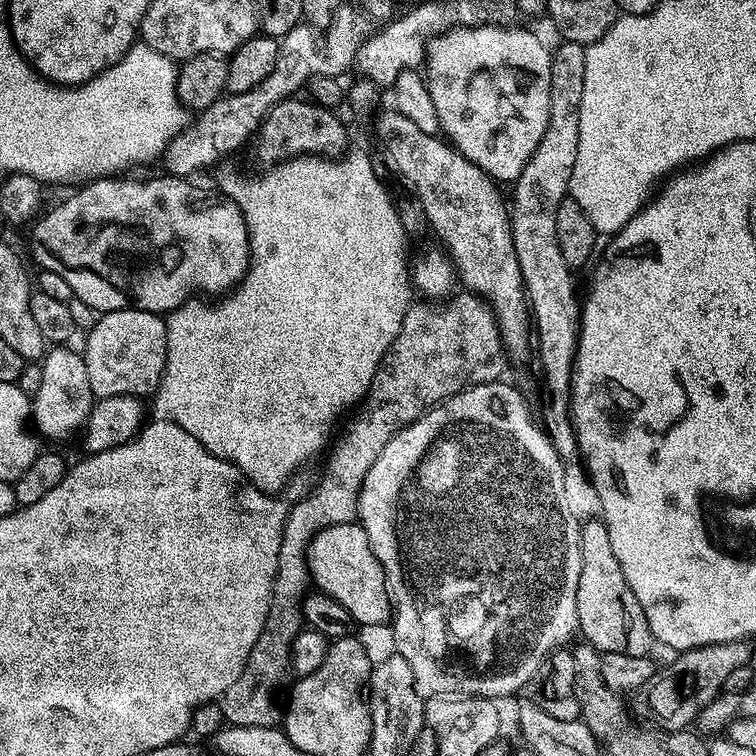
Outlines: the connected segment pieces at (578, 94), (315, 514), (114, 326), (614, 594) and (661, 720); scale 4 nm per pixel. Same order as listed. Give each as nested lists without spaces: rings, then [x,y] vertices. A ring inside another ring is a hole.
[[[560,42],[557,48],[551,49],[552,61],[550,62],[550,122],[546,124],[546,134],[542,136],[542,142],[538,144],[538,150],[534,150],[534,154],[530,158],[530,162],[526,162],[526,166],[522,170],[522,174],[518,174],[518,178],[511,185],[512,196],[510,192],[510,215],[512,218],[512,237],[514,238],[514,248],[518,254],[518,264],[522,270],[524,278],[524,289],[528,297],[530,305],[530,315],[534,325],[534,356],[540,359],[540,376],[544,379],[544,392],[548,395],[548,401],[544,404],[544,420],[542,419],[542,427],[548,433],[548,440],[554,446],[554,450],[558,454],[558,458],[565,462],[571,462],[572,459],[577,459],[580,456],[580,447],[576,441],[576,428],[572,424],[572,410],[570,407],[570,397],[572,395],[572,378],[576,367],[576,343],[580,341],[580,314],[582,311],[581,301],[576,300],[576,288],[572,285],[573,269],[569,268],[566,258],[562,258],[562,249],[558,247],[558,206],[562,206],[562,202],[568,196],[568,187],[570,186],[570,178],[574,170],[574,158],[578,158],[578,114],[582,110],[582,89],[586,87],[586,54],[584,53],[585,45]]]
[[[460,290],[460,293],[458,292],[459,291],[447,301],[449,304],[446,305],[445,308],[439,308],[439,306],[436,305],[439,303],[436,302],[413,302],[412,305],[408,307],[406,310],[406,318],[402,322],[402,330],[398,330],[398,338],[394,338],[390,350],[384,355],[384,359],[380,362],[380,369],[376,372],[376,377],[372,379],[372,386],[368,390],[366,403],[359,409],[361,412],[349,422],[348,429],[341,434],[340,441],[336,444],[336,449],[334,449],[328,456],[328,465],[324,468],[324,477],[317,482],[316,489],[314,489],[305,500],[298,501],[296,505],[293,503],[291,507],[289,507],[288,520],[284,524],[284,533],[282,534],[282,546],[278,550],[278,570],[276,571],[276,577],[274,578],[272,597],[270,598],[270,610],[268,611],[268,617],[264,623],[264,629],[262,630],[262,634],[258,634],[258,642],[254,642],[254,650],[250,650],[250,658],[246,662],[242,674],[236,679],[234,686],[230,686],[230,690],[226,690],[222,697],[224,719],[229,725],[236,725],[238,727],[270,727],[281,723],[282,696],[280,700],[280,691],[283,690],[284,683],[286,683],[286,688],[286,685],[289,683],[288,676],[290,677],[290,673],[292,672],[292,647],[294,646],[294,638],[298,638],[298,634],[305,627],[304,611],[301,610],[300,607],[302,606],[304,597],[310,588],[310,577],[308,574],[308,547],[310,546],[312,539],[314,539],[322,530],[326,530],[330,526],[338,526],[339,524],[350,524],[357,519],[360,510],[360,491],[362,490],[362,482],[366,478],[370,466],[374,466],[374,462],[378,462],[378,454],[382,454],[382,450],[386,450],[386,442],[390,442],[390,438],[394,438],[396,432],[400,432],[406,425],[414,423],[419,416],[423,416],[424,413],[435,408],[436,405],[441,404],[442,401],[450,399],[454,394],[464,392],[468,388],[473,388],[479,384],[497,383],[497,381],[503,377],[500,375],[503,374],[504,367],[506,367],[507,364],[510,364],[510,357],[504,350],[504,340],[500,336],[500,327],[496,321],[495,314],[492,313],[492,305],[486,303],[485,300],[476,295],[475,292],[467,290]]]
[[[119,308],[103,313],[92,328],[87,329],[88,341],[82,347],[86,362],[86,374],[90,378],[90,390],[93,397],[102,396],[139,396],[148,398],[155,393],[164,376],[166,366],[166,326],[163,315],[147,312],[141,308]]]
[[[585,519],[581,523],[580,545],[582,574],[578,574],[579,635],[587,643],[593,644],[601,654],[649,655],[653,651],[654,641],[648,619],[646,614],[642,614],[638,598],[634,598],[634,590],[630,590],[630,582],[626,582],[626,574],[622,574],[622,566],[618,566],[618,558],[614,558],[610,530],[604,525],[603,519]]]
[[[735,640],[729,644],[711,644],[679,653],[676,661],[665,672],[663,669],[650,685],[652,716],[657,720],[656,724],[665,732],[691,729],[697,714],[720,695],[726,678],[730,678],[738,666],[749,663],[748,646],[748,640]]]

